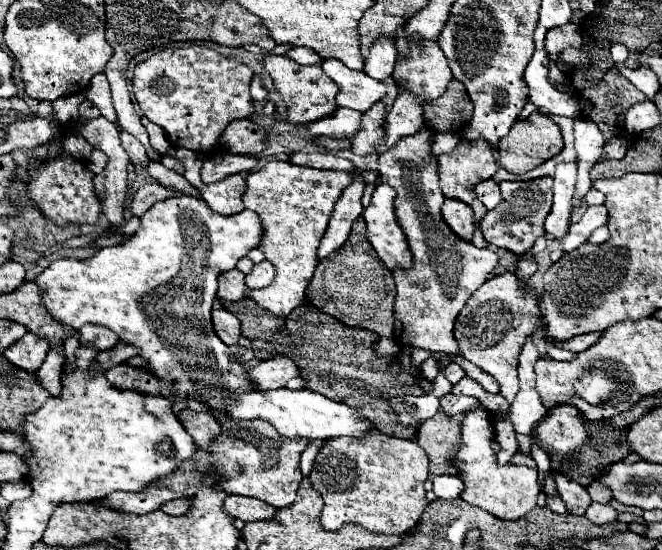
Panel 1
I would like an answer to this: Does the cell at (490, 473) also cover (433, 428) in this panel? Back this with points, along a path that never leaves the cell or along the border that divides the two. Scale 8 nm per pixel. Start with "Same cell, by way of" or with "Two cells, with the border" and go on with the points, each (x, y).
Two cells, with the border (458, 473), (457, 465), (453, 464), (453, 458), (454, 455), (457, 454), (457, 448), (461, 445), (461, 420), (463, 420), (463, 415)

